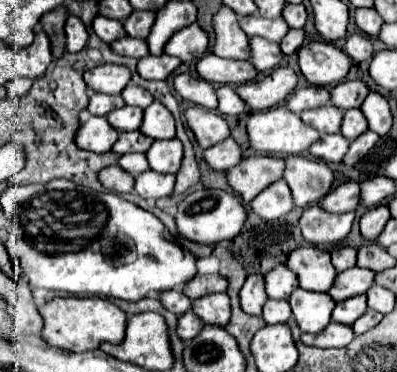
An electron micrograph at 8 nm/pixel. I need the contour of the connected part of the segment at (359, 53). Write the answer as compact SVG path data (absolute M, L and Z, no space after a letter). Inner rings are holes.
M352 34L348 40L346 40L346 46L344 46L346 54L356 60L356 62L362 62L362 60L370 60L372 54L374 54L374 48L372 48L372 42L368 36L364 34Z

